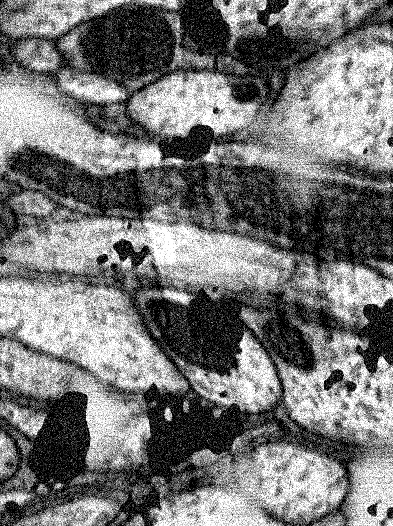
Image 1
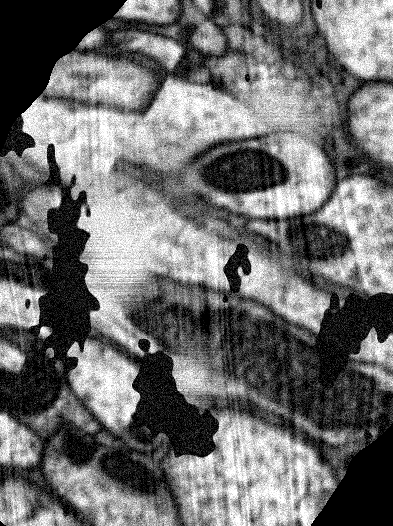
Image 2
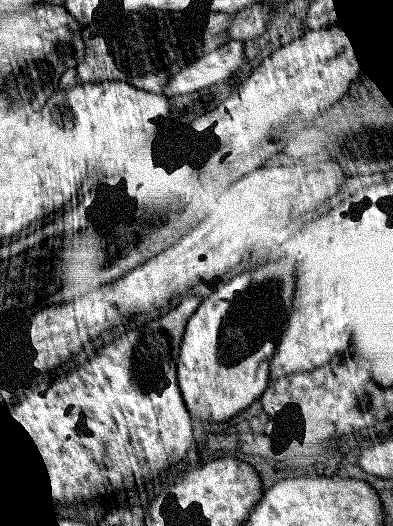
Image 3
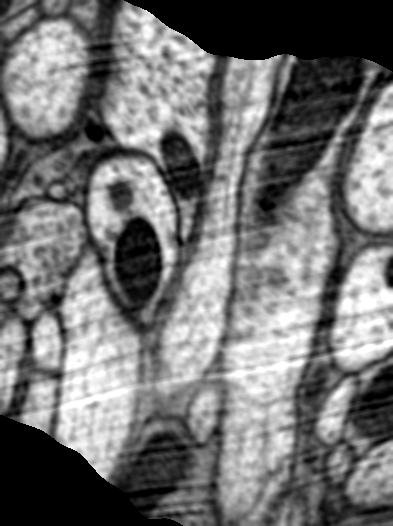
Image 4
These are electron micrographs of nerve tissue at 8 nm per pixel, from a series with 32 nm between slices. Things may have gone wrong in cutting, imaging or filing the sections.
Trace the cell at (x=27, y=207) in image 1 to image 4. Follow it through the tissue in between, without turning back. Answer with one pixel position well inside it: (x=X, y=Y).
(x=202, y=419)

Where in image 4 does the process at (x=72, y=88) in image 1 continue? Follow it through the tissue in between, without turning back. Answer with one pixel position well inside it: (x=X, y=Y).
(x=333, y=414)

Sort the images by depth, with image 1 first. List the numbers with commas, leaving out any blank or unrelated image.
1, 2, 3, 4

